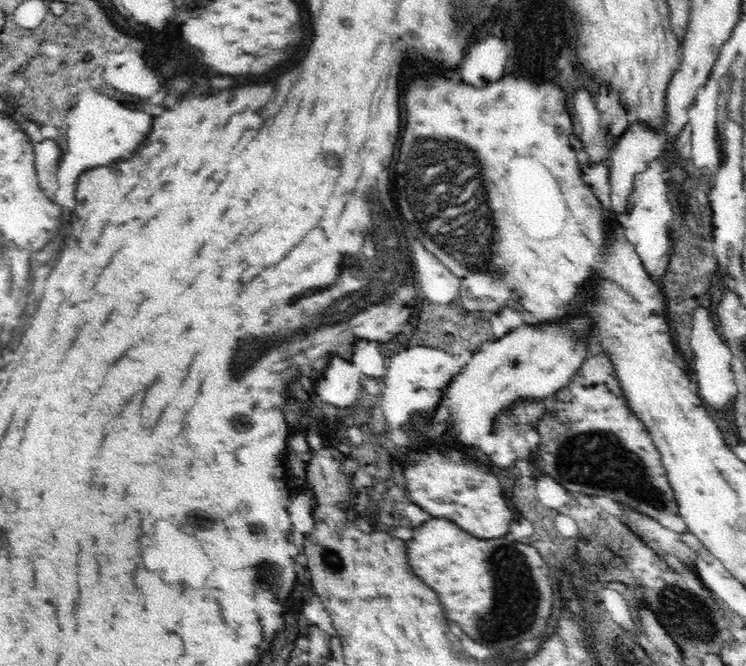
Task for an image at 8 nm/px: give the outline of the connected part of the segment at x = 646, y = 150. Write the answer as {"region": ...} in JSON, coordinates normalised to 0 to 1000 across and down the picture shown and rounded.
{"region":[[[851,182],[843,188],[842,198],[828,210],[820,225],[818,240],[818,285],[820,285],[820,315],[839,315],[839,294],[847,285],[850,258],[858,258],[871,243],[871,231],[877,225],[887,225],[887,207],[882,207],[878,195],[871,201],[869,189]]]}

